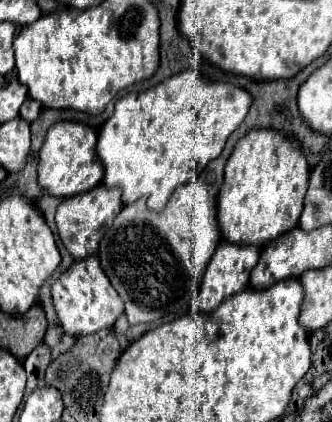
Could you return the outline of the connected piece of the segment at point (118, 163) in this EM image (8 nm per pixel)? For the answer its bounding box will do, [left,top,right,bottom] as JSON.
[96,69,250,209]

